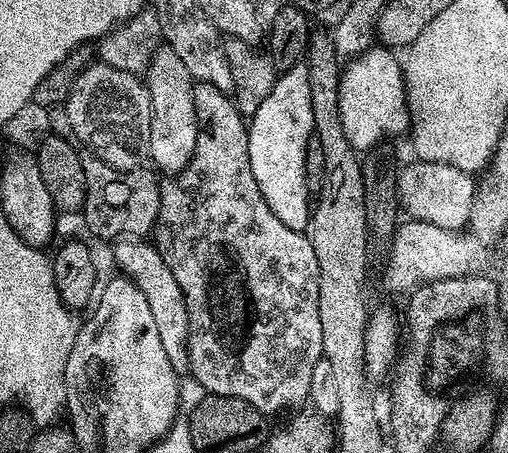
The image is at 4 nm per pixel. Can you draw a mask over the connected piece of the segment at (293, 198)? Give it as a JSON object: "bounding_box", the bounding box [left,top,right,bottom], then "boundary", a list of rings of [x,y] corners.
{"bounding_box":[247,65,314,231],"boundary":[[[308,65],[284,71],[278,77],[275,88],[271,88],[271,96],[259,104],[247,125],[251,172],[255,172],[255,184],[259,184],[263,200],[267,200],[271,212],[275,212],[287,228],[308,231],[311,199],[305,183],[305,149],[307,140],[314,133]]]}

